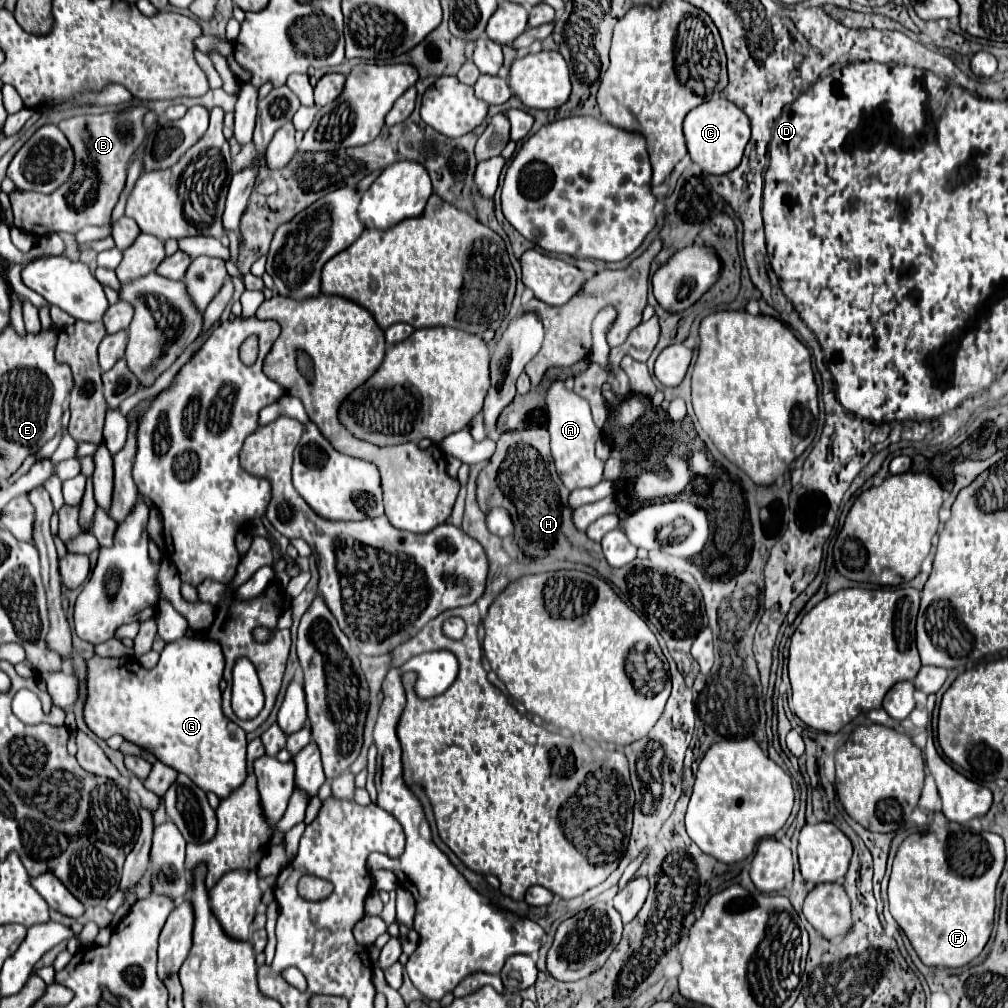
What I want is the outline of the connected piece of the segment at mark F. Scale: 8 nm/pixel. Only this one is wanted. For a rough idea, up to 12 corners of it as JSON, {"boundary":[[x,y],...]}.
{"boundary":[[942,812],[892,864],[890,914],[926,966],[986,946],[1004,842]]}

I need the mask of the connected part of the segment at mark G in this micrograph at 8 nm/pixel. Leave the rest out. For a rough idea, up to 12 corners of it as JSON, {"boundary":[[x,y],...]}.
{"boundary":[[202,636],[88,662],[84,718],[228,798],[246,732]]}

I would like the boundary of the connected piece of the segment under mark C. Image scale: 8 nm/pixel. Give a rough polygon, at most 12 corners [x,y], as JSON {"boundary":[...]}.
{"boundary":[[726,98],[690,110],[684,138],[708,174],[734,170],[750,140]]}

